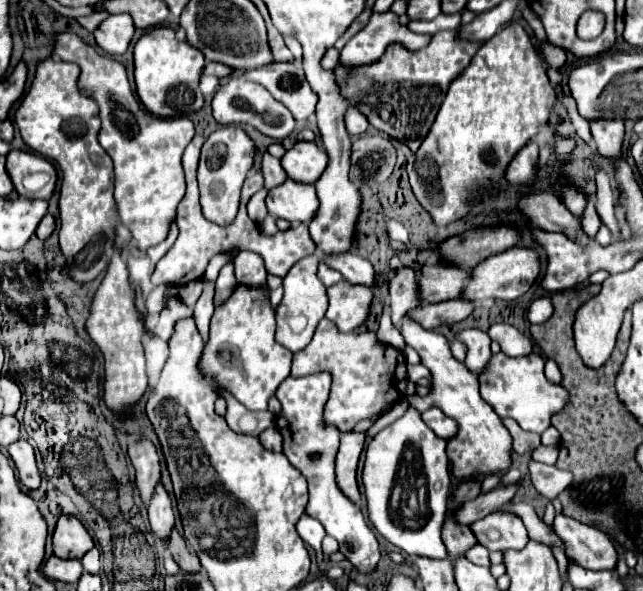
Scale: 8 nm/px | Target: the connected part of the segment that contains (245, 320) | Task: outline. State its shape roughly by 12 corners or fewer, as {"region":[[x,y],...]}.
{"region":[[238,285],[198,365],[216,395],[268,409],[290,375],[270,289]]}

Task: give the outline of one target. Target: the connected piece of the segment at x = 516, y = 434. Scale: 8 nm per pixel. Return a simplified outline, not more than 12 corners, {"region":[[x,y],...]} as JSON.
{"region":[[504,419],[516,453],[532,451],[540,437],[526,433],[516,421]]}

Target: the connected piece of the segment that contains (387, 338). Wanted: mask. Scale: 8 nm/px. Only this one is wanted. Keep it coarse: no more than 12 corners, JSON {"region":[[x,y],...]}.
{"region":[[385,303],[377,337],[403,351],[406,343]]}

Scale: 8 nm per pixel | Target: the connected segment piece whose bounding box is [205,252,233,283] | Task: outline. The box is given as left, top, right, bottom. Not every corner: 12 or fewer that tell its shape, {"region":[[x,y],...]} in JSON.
{"region":[[220,252],[209,262],[205,278],[215,283],[220,269],[231,259],[231,252]]}

